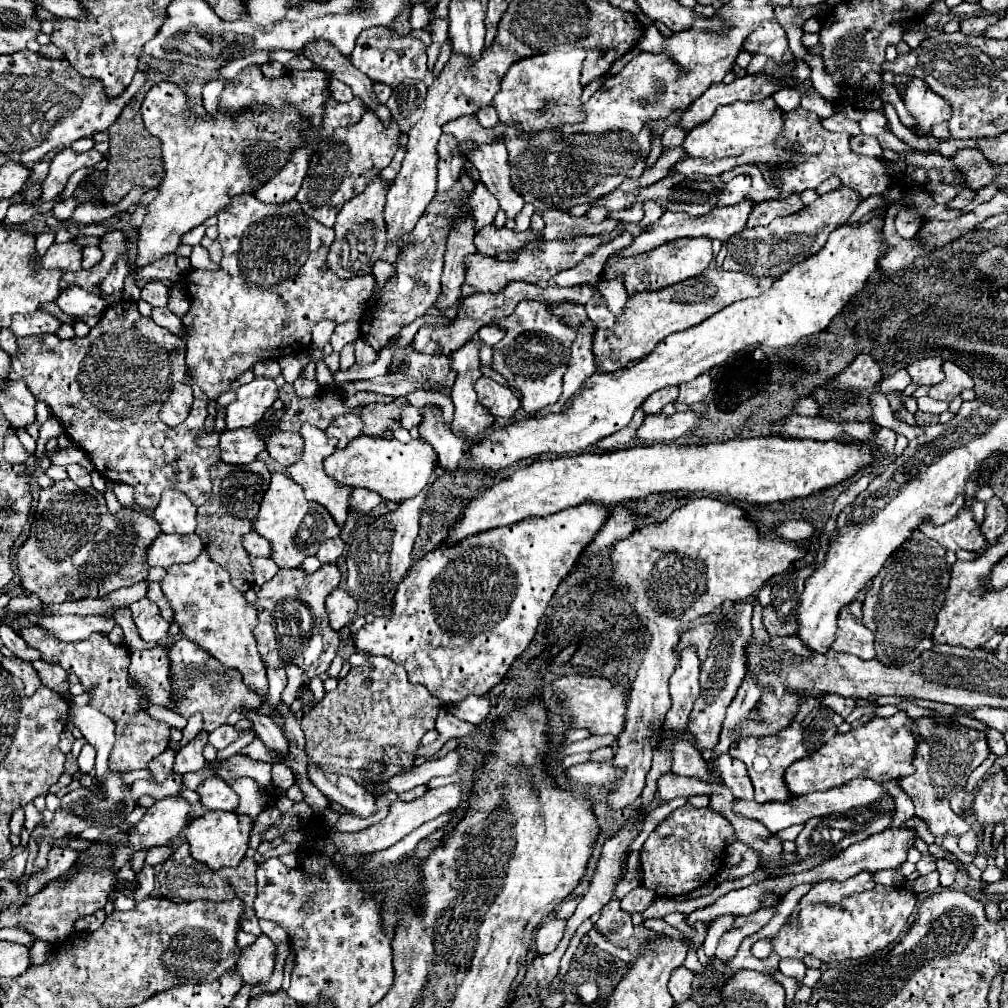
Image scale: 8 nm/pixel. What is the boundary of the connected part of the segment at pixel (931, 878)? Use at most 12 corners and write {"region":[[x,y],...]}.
{"region":[[934,871],[915,880],[910,891],[916,894],[934,891],[939,873]]}

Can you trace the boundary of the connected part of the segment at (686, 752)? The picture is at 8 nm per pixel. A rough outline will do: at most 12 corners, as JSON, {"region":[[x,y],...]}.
{"region":[[690,742],[672,750],[670,772],[710,780],[704,758]]}

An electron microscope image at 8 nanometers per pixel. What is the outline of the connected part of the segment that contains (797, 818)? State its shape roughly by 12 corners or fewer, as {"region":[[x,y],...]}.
{"region":[[868,778],[790,802],[736,800],[772,834],[814,816],[848,812],[888,792]]}

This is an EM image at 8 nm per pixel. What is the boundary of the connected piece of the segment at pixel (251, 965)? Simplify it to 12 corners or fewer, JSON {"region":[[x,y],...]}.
{"region":[[266,934],[242,950],[244,984],[268,982],[276,944]]}

